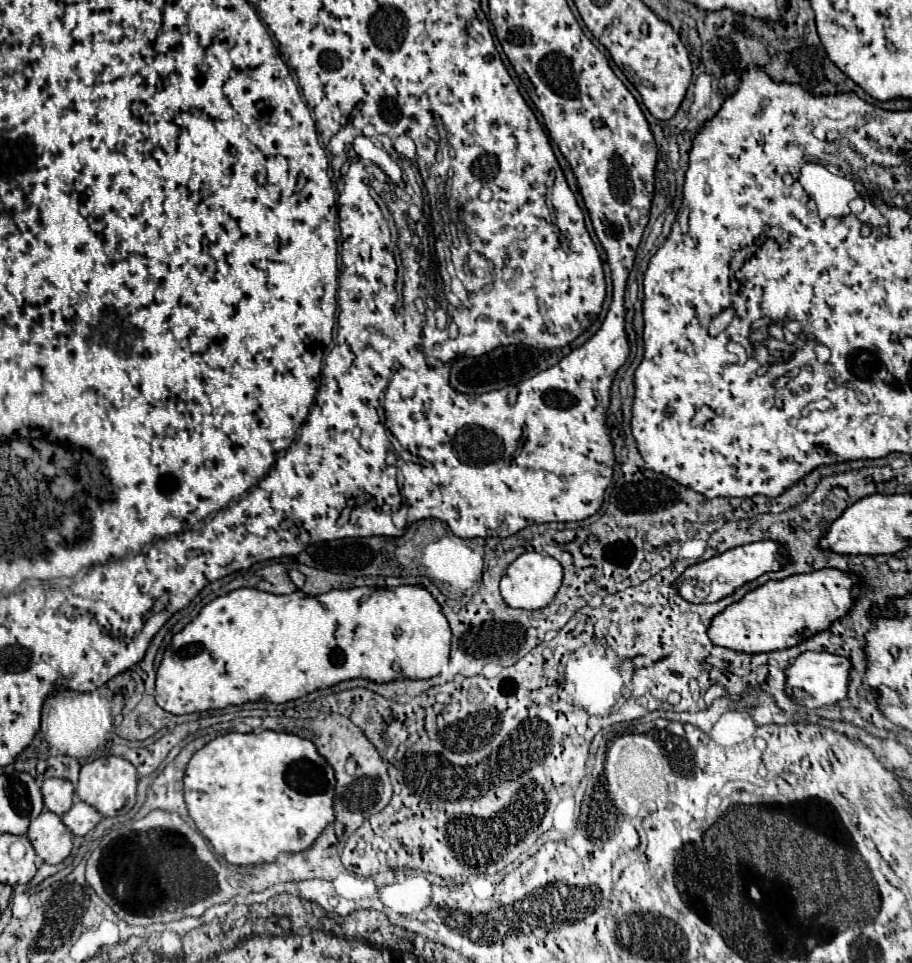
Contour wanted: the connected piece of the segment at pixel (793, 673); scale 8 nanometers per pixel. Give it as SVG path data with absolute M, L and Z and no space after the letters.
M805 651L787 669L789 695L797 703L801 703L805 707L811 707L811 709L843 701L847 697L849 681L851 681L851 661L847 657L843 657L843 655L833 655L833 653L827 653L827 651L821 651L821 653Z

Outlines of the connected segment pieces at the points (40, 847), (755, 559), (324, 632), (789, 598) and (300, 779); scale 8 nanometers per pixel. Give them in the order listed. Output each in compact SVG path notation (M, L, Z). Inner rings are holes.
M43 809L43 813L29 825L27 839L31 841L37 857L49 865L61 863L69 855L73 843L73 835L65 829L61 817L47 809Z
M757 541L757 543L749 543L749 545L739 545L735 549L729 549L721 555L715 555L707 561L695 563L691 565L677 581L677 589L681 593L681 597L685 597L691 603L715 603L727 595L731 595L733 591L737 591L741 585L745 585L747 581L755 581L757 577L761 577L763 573L771 573L771 571L779 571L783 569L791 559L781 553L783 545L779 541Z
M353 587L343 591L327 591L317 597L303 597L301 591L295 591L291 595L273 595L259 589L235 589L223 597L213 599L207 603L201 613L185 625L183 631L179 631L171 645L165 649L165 657L157 669L157 705L165 709L171 715L187 715L187 713L199 713L209 709L225 709L229 705L243 705L251 701L271 701L271 703L287 703L293 699L299 699L311 691L333 687L341 681L349 679L369 679L375 683L389 683L397 679L431 679L439 675L443 663L449 661L449 645L451 645L451 629L445 621L441 607L437 601L423 589L423 587L393 587L393 589L379 589L379 587Z
M833 567L809 575L793 575L783 581L769 581L749 591L737 605L725 609L725 613L719 613L709 627L709 639L715 645L743 653L767 653L795 647L827 631L835 621L845 619L855 603L853 589L861 583L863 579L859 575Z
M253 731L215 737L191 757L183 781L191 819L213 849L233 865L269 863L275 861L279 853L303 851L329 823L333 823L333 769L329 769L329 763L317 753L311 741L297 735Z

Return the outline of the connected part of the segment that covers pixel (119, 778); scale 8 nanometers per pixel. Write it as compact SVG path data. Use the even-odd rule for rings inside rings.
M99 757L91 763L85 763L79 773L79 781L75 785L75 795L79 801L95 807L103 817L117 817L123 813L127 801L129 809L135 805L135 789L137 789L137 771L135 767L121 757Z

